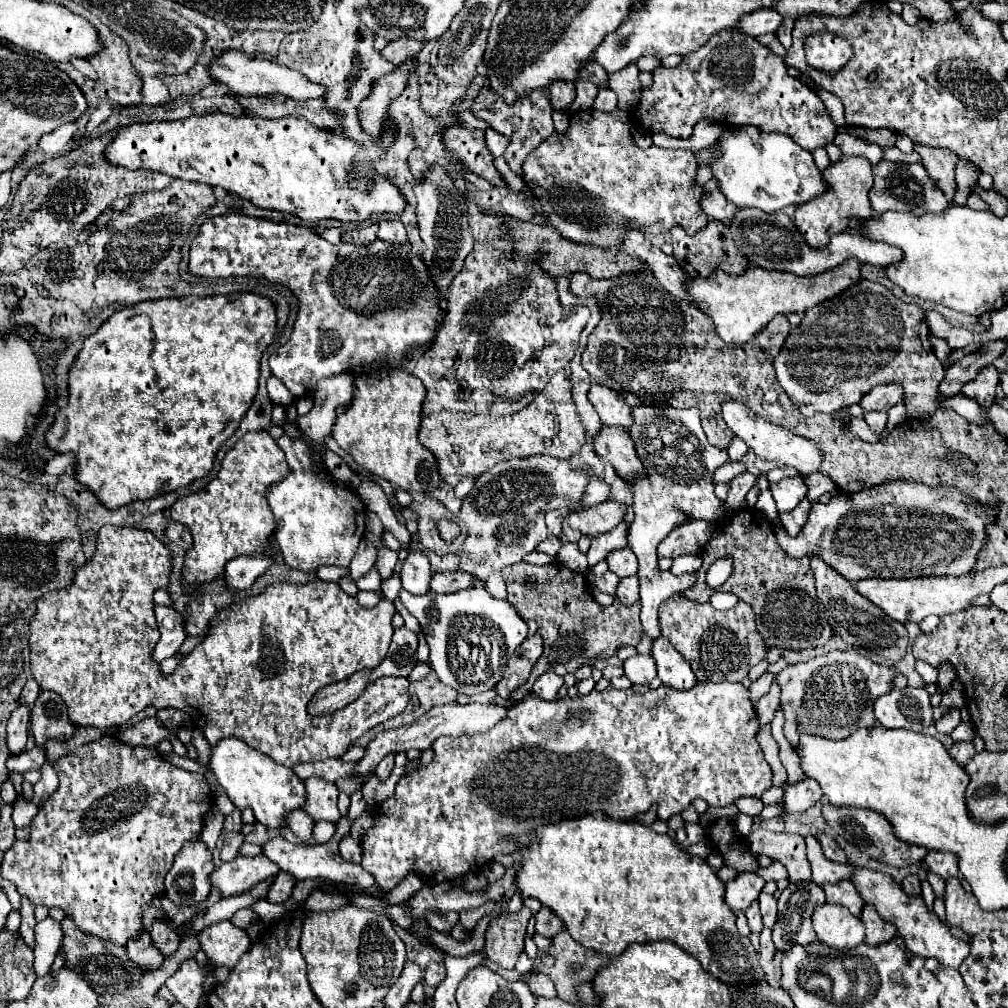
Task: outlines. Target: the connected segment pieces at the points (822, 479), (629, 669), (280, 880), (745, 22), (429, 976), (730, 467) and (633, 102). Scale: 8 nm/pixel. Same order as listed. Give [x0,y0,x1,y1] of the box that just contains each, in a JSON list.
[[805,473,839,503],[623,655,657,685],[267,871,297,903],[737,9,781,37],[425,963,445,991],[713,463,745,483],[607,63,639,111]]

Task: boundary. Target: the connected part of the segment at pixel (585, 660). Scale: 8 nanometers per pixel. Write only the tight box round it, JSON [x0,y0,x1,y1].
[501,563,643,675]

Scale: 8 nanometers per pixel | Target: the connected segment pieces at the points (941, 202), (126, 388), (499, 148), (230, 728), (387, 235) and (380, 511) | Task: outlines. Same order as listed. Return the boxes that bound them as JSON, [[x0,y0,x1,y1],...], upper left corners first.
[[869,161,947,215],[45,293,275,509],[485,129,507,157],[29,525,409,767],[379,221,407,243],[359,481,411,545]]

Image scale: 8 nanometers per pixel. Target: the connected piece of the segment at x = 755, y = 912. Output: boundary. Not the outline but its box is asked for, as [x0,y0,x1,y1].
[745,901,763,933]

